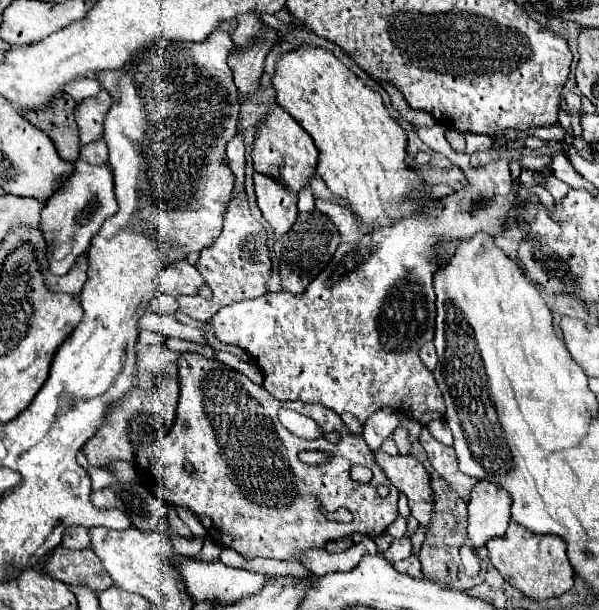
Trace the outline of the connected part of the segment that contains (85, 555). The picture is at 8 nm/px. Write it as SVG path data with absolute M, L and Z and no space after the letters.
M58 545L52 551L52 557L44 563L42 571L50 573L54 579L64 581L66 585L90 583L97 594L112 585L110 575L104 571L100 559L94 555L92 549L70 551Z

